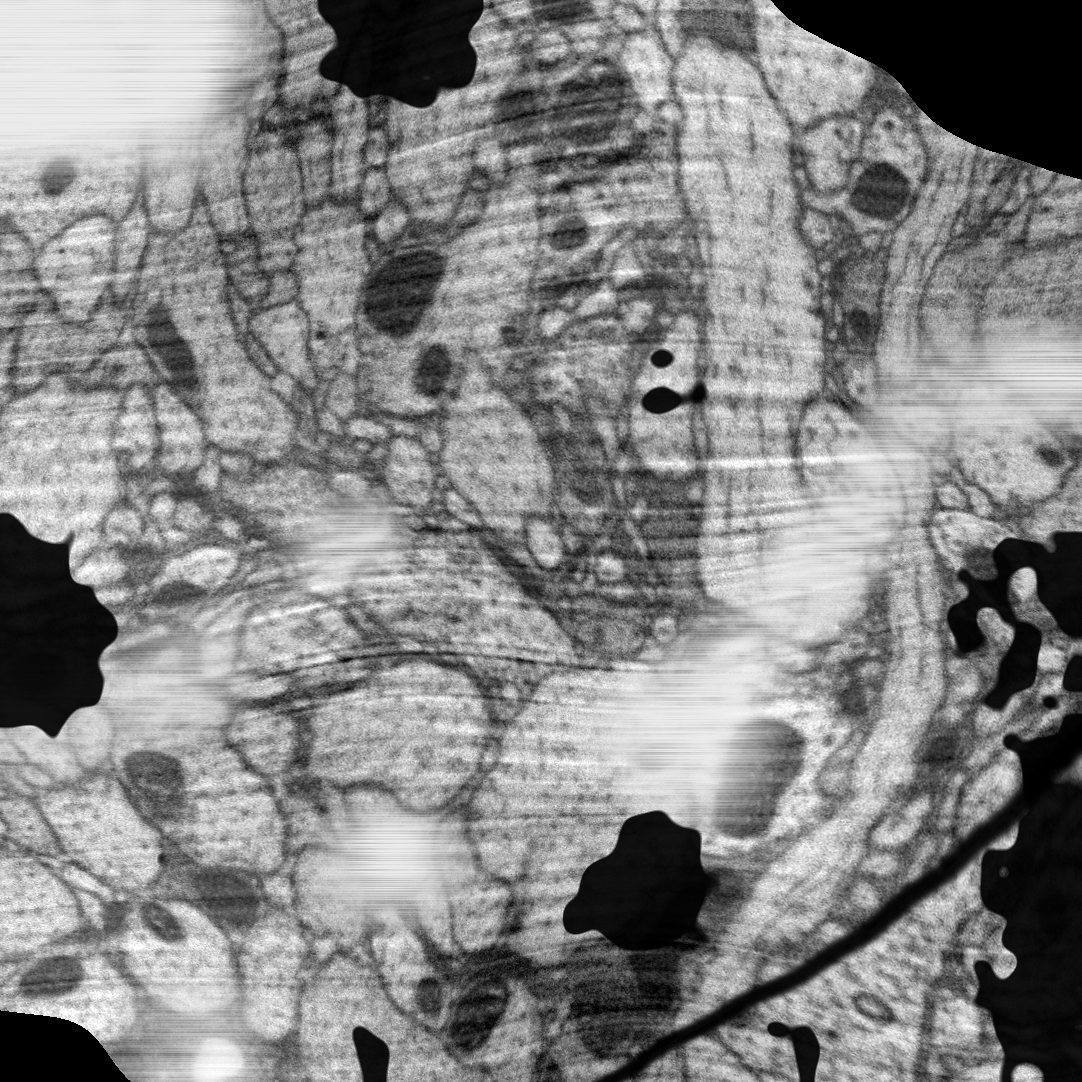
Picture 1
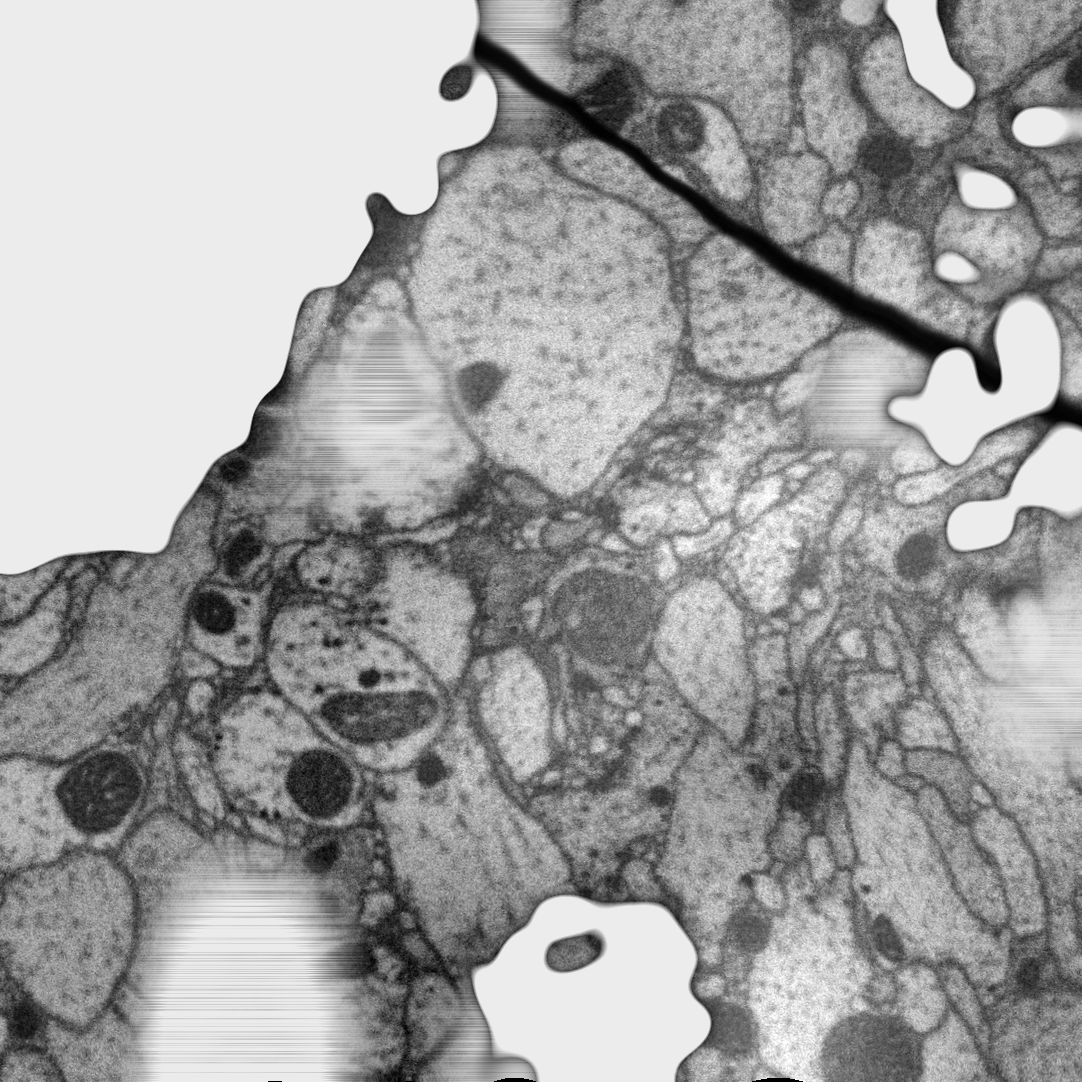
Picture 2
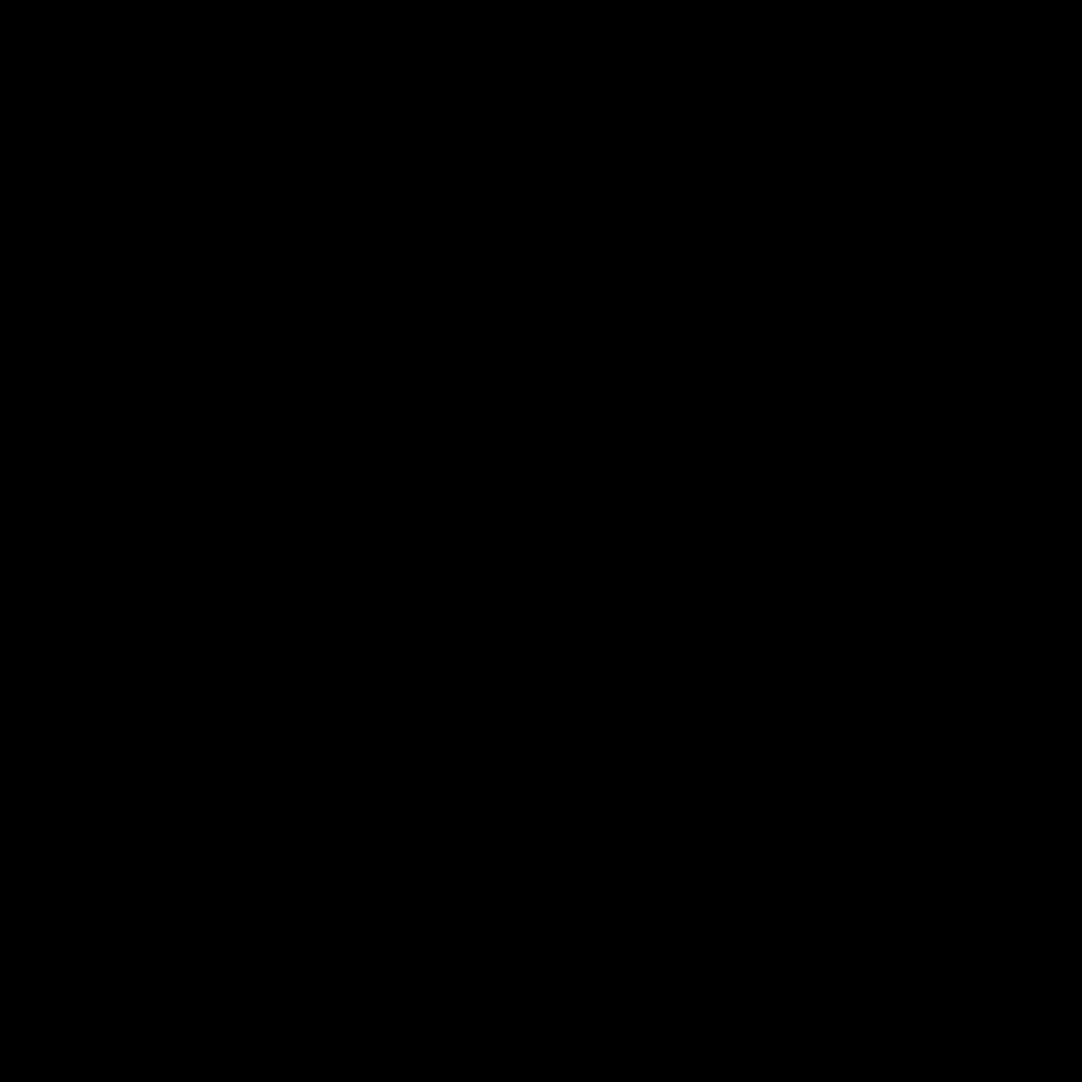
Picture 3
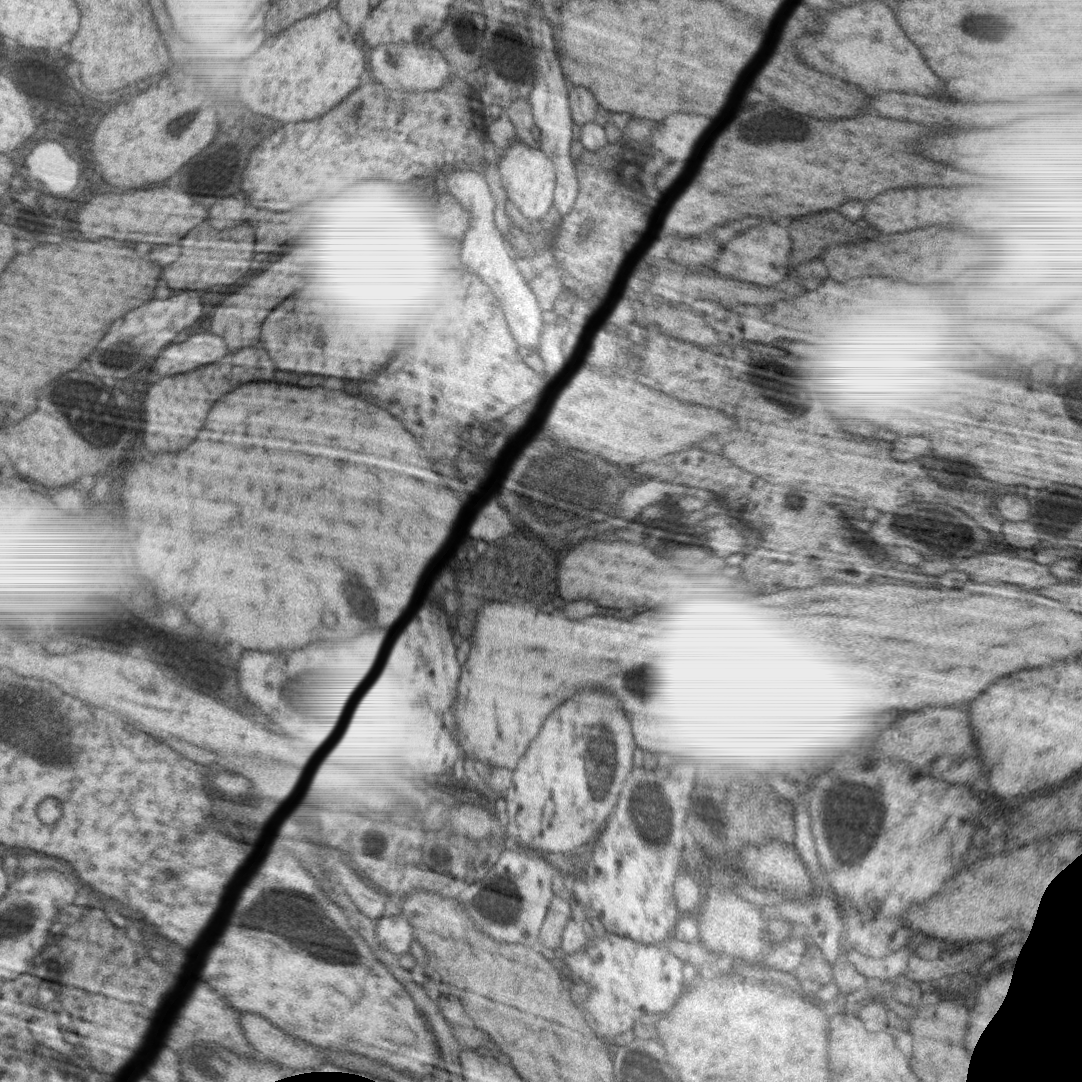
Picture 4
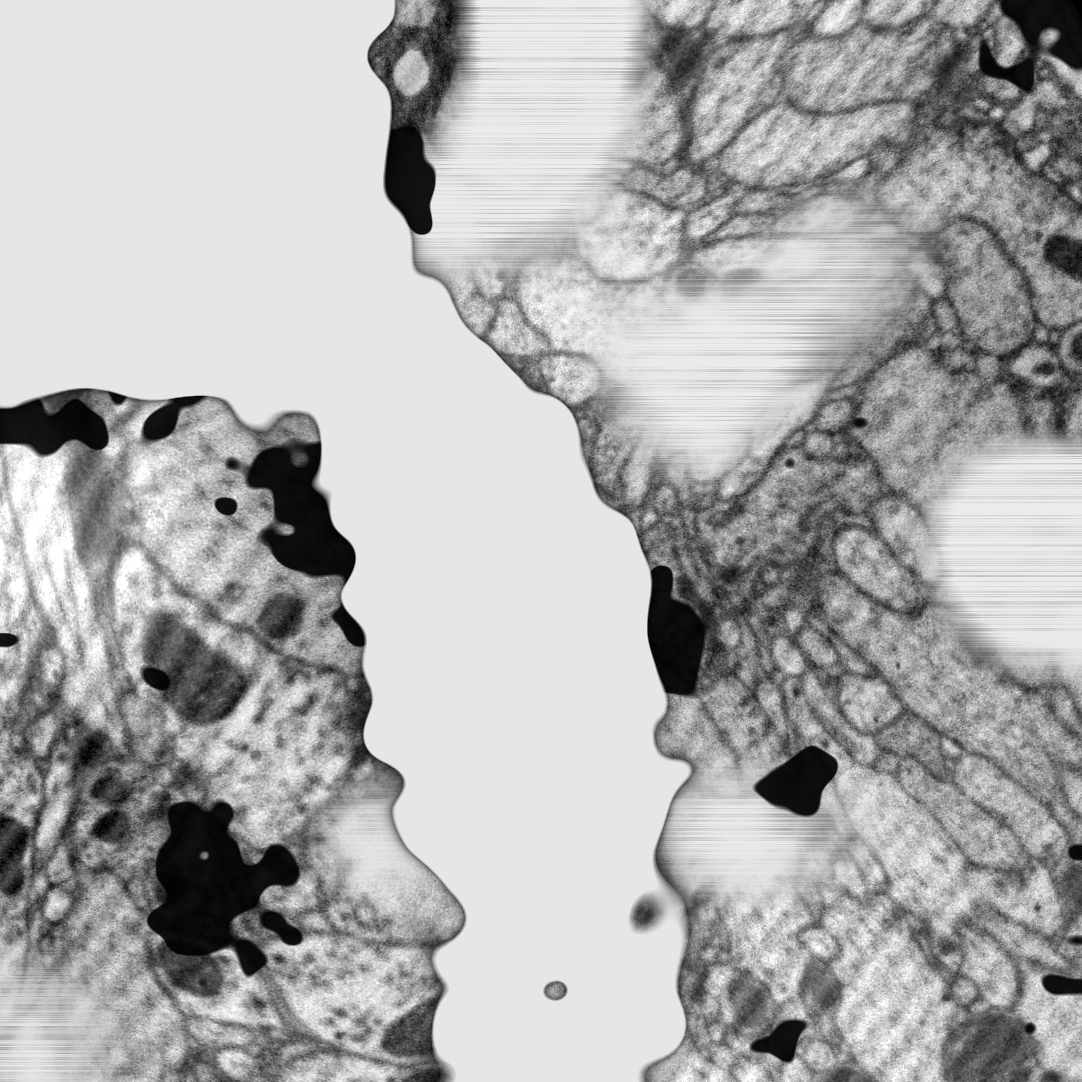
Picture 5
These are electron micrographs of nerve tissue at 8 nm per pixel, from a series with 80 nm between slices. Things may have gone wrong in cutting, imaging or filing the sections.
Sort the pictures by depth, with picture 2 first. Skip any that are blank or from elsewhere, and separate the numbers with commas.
2, 5, 4, 1

